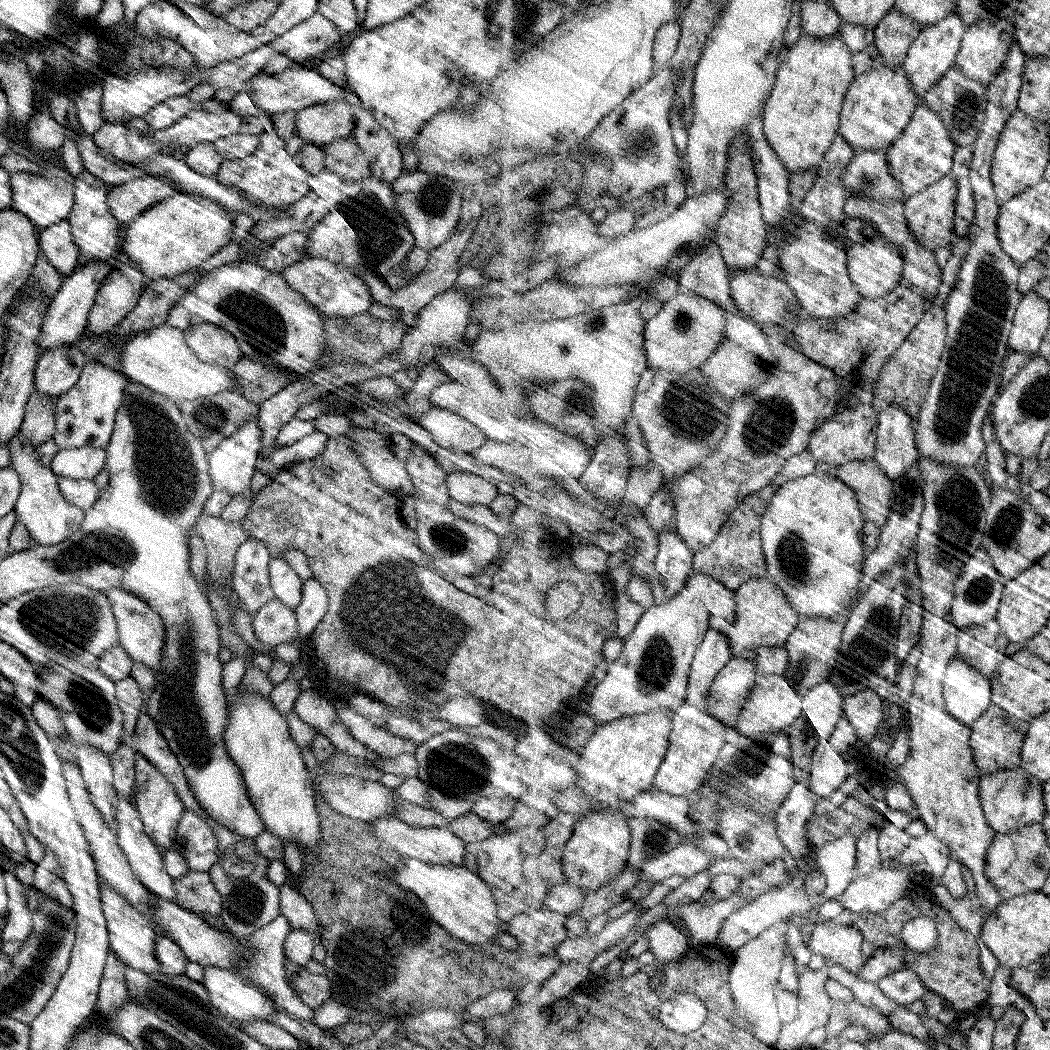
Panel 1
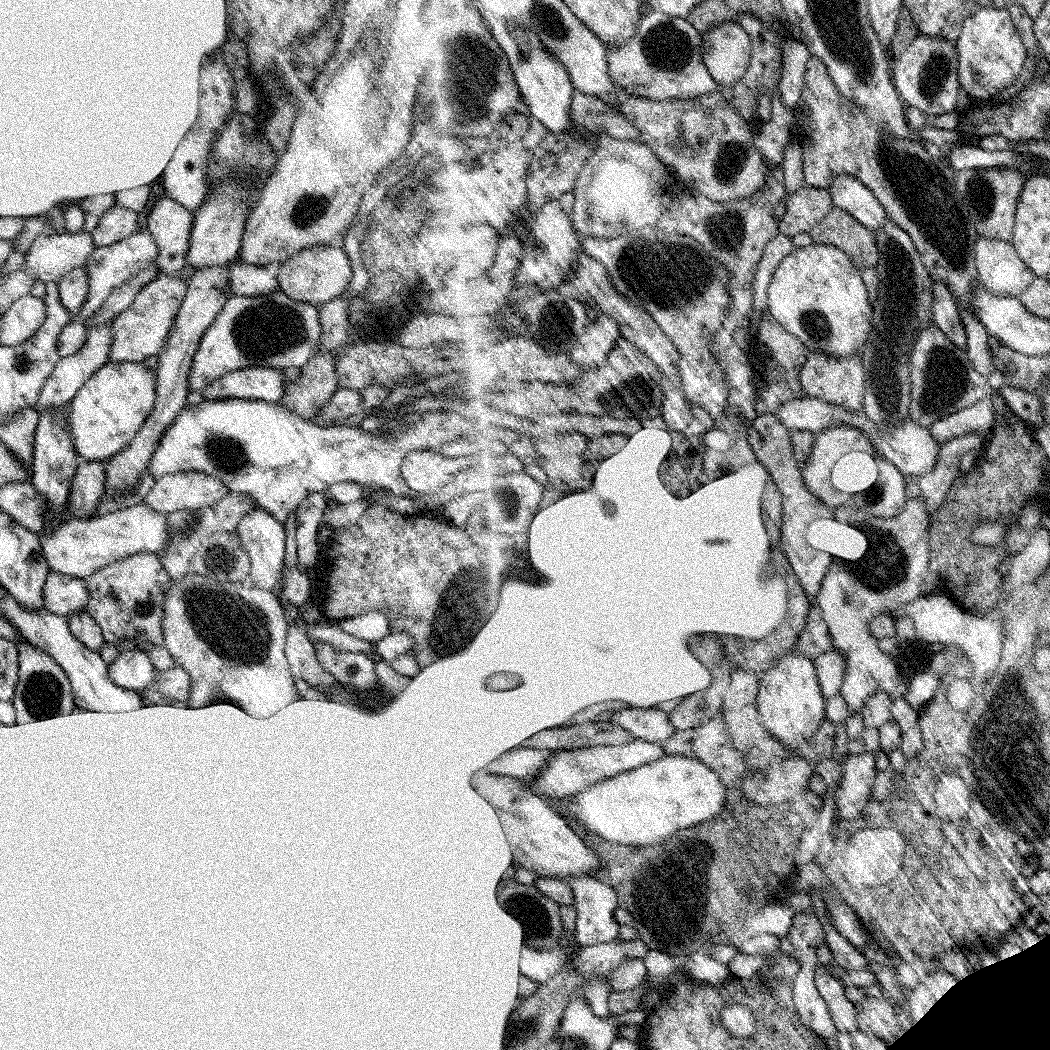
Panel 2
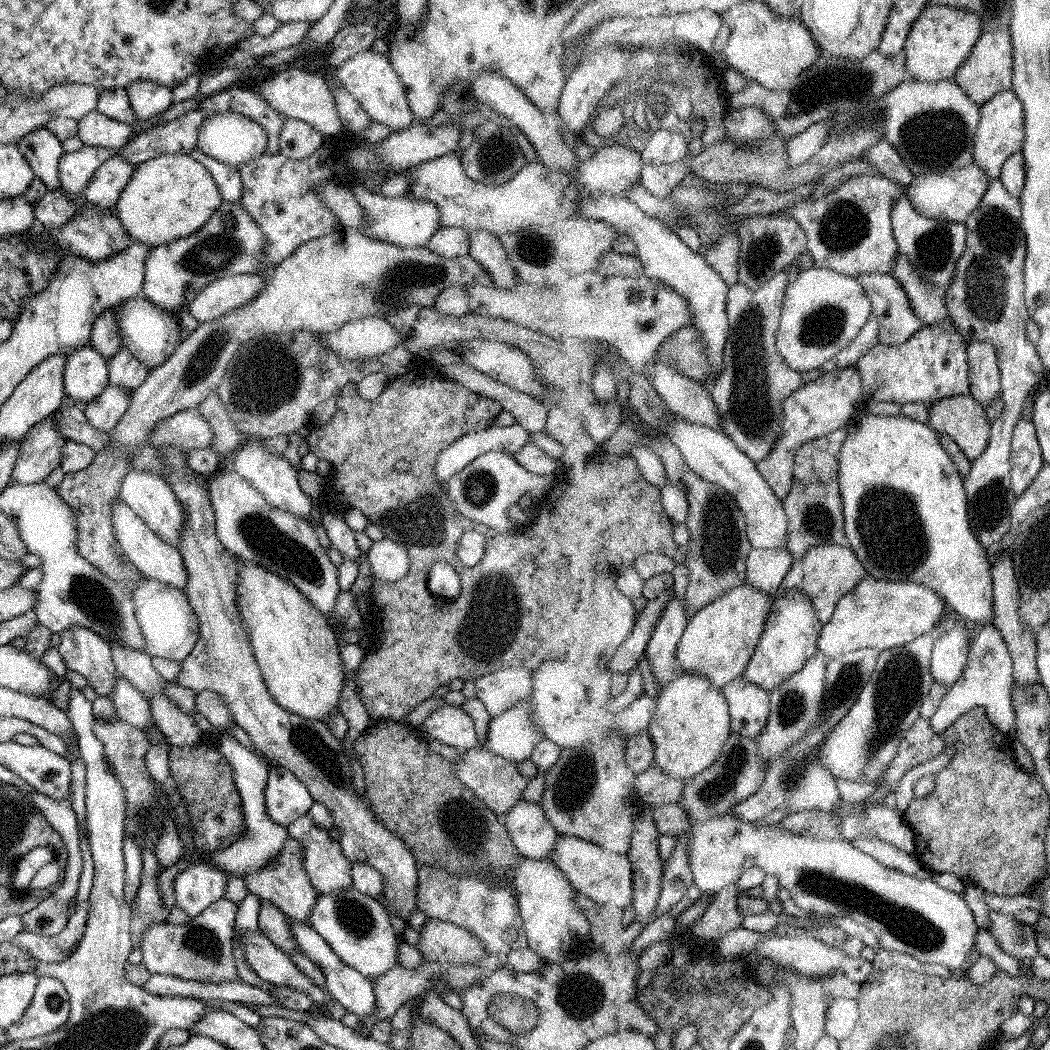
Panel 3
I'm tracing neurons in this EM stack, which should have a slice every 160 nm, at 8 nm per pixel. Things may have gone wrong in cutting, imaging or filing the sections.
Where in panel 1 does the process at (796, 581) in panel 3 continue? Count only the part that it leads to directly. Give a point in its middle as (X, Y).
(766, 620)

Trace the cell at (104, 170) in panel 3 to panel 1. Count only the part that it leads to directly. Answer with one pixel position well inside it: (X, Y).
(128, 199)

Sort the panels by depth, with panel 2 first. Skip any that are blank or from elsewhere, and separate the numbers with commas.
2, 1, 3

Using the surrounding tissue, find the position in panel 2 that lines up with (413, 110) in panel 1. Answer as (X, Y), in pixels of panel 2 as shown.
(259, 195)

